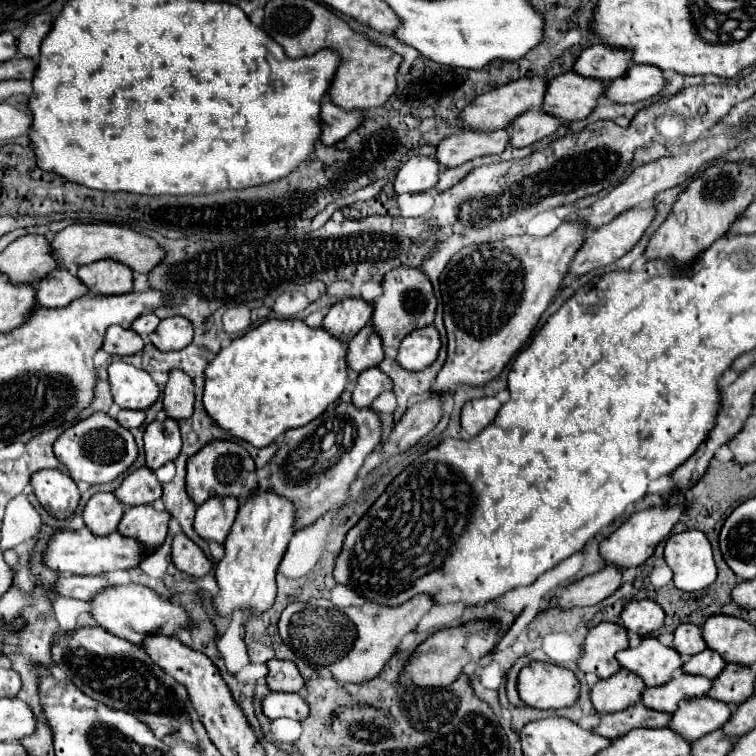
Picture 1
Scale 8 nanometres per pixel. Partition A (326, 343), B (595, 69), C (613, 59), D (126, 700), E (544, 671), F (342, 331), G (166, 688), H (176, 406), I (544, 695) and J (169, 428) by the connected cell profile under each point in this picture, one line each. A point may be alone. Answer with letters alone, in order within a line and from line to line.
A
B C
D G
E I
F
H
J

